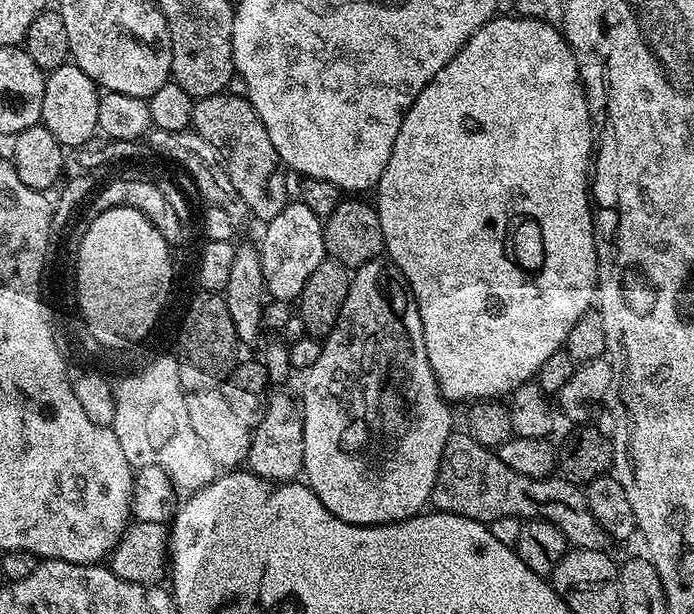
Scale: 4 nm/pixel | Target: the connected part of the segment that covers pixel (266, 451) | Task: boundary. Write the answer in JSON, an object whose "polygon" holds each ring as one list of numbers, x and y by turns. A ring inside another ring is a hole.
{"polygon":[[284,390,269,395,264,405,264,417,251,429,252,441,246,461,247,471,273,482,292,482,304,471,304,414]]}

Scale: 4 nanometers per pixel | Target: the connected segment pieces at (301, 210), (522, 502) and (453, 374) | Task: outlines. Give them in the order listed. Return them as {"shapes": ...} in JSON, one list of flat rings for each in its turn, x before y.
{"shapes":[[[290,202,278,218,263,225,264,237,258,243,262,274,267,295,272,300,299,301,306,278,326,259,324,251,324,220,310,206]],[[453,434,446,442,446,450,440,459,440,469,432,487,430,504,435,511,449,512,489,526,498,518,514,518,521,521,545,520,558,526,558,530,562,530,572,548,604,550,609,547,607,544,610,544,610,537,590,512,585,489,581,485,570,483,560,474,546,478,526,478,526,474,517,474,515,470,510,470,510,466,506,466,506,462,502,462,502,458,496,456,493,449,474,442,474,438,470,438,467,434]],[[515,14,497,15,477,30,434,74,434,78,422,94,410,106,402,118,398,138,394,138,394,150,390,150,390,162,382,170,382,178,374,189,374,207,378,222,382,222,382,238,387,259,398,266,406,278,412,296,422,318,422,334,426,342,426,358,434,370,434,378,440,387,440,395,449,402,464,400,495,400,507,397,518,386,529,383,536,372,550,358,561,351,566,334,574,322,593,307,598,296,596,280,596,228,592,225,592,204,588,201,588,167,592,164,592,120,588,117,589,97,580,80,580,71,572,48,563,31,547,19,520,17]]]}

